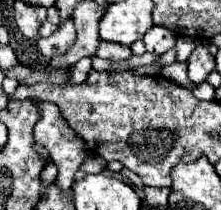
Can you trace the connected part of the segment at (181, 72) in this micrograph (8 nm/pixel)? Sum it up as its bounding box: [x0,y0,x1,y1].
[161,63,195,89]

